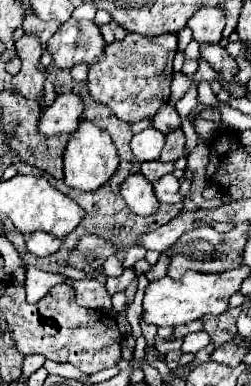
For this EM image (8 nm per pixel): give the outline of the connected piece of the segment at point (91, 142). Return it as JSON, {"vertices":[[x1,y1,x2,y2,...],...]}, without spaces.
{"vertices":[[81,120,79,128,71,134,65,154,63,154,63,172,65,172,63,182,71,188,91,192,111,178,117,164,119,164,119,158,117,158,115,144,111,142,111,136,107,136,107,132,91,124,91,120]]}

